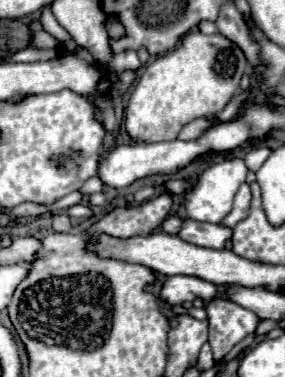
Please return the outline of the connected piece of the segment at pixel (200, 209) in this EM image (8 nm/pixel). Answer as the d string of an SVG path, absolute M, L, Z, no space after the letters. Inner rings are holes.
M242 159L222 161L208 167L200 177L198 185L186 193L186 211L194 221L220 223L232 209L234 195L246 179L246 165Z

